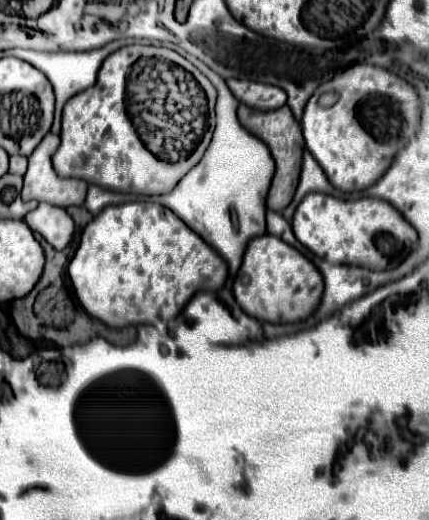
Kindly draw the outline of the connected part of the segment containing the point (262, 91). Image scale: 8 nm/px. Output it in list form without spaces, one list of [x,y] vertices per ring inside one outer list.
[[[227,79],[231,93],[245,105],[259,111],[273,111],[285,105],[287,93],[275,85],[265,85],[247,79]]]

